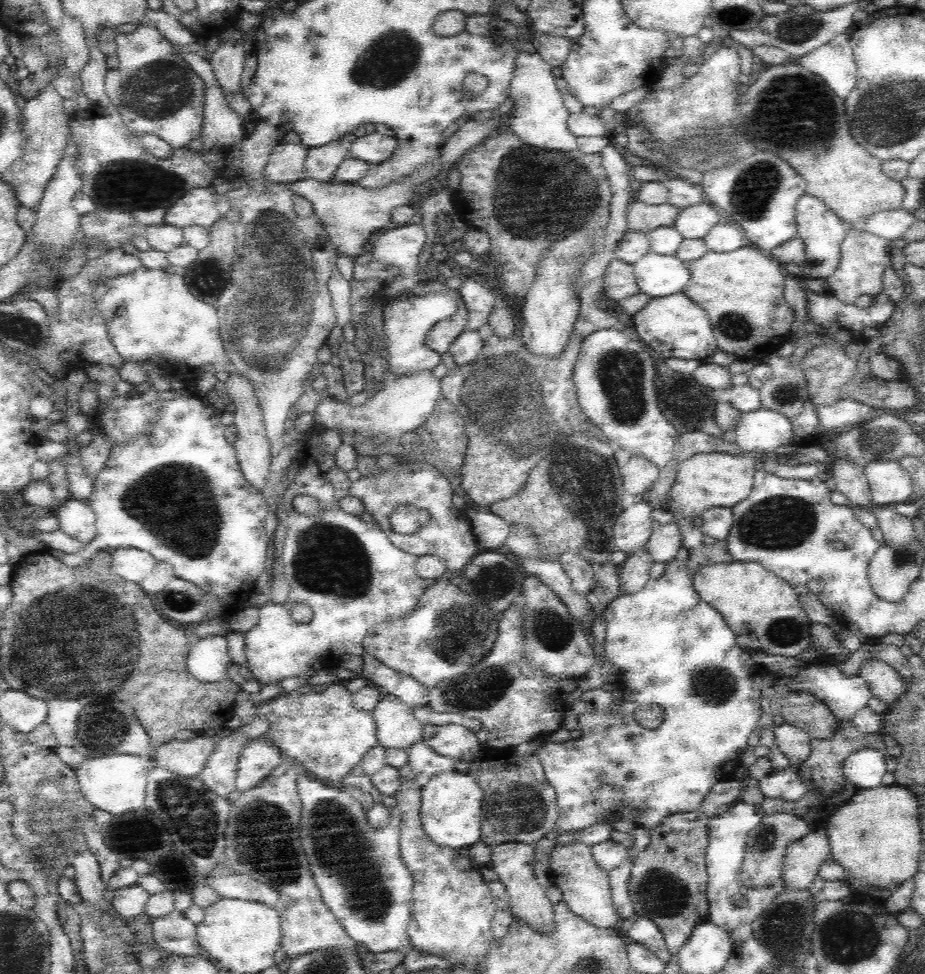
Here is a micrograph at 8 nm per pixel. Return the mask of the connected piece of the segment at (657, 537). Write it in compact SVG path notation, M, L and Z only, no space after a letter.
M675 522L664 526L654 525L645 549L653 562L667 563L674 560L676 552L682 546L681 540L679 526Z

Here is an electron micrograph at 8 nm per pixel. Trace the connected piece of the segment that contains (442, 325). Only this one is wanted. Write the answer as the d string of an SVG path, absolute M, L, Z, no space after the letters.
M462 306L452 318L446 318L434 325L434 328L428 332L426 345L440 354L448 352L452 342L464 332L466 322L468 322L468 309Z

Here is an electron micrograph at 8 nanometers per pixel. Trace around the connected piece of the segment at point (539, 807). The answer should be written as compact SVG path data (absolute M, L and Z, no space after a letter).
M484 746L475 760L470 764L469 776L475 779L483 794L479 838L490 849L505 842L535 846L539 838L554 830L559 815L557 798L536 755L520 755L515 747L492 749Z

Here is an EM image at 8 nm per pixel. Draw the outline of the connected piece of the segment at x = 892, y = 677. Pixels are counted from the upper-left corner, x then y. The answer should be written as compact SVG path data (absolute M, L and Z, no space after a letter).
M872 655L863 660L859 675L866 681L873 696L888 704L905 694L907 683L903 676Z

